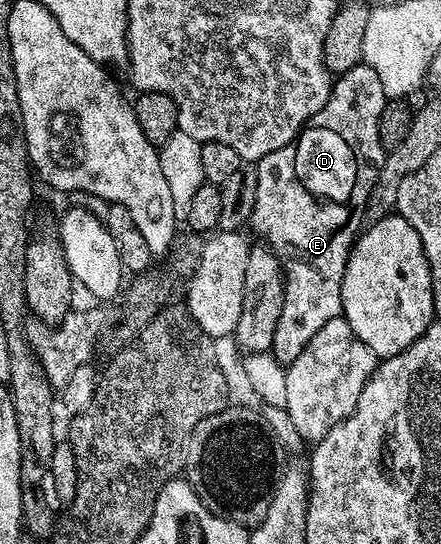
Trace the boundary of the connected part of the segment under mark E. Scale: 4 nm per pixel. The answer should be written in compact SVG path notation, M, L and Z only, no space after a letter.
M362 64L339 75L333 83L327 104L315 112L317 120L329 124L329 132L333 130L333 134L345 142L353 160L353 184L349 194L341 200L319 194L303 182L297 172L299 144L295 140L255 163L257 187L249 226L281 261L281 271L285 274L283 312L279 312L271 351L276 362L294 362L311 336L315 336L327 320L342 317L343 272L355 235L363 222L365 205L369 203L369 195L373 193L387 153L379 140L379 116L386 101L383 84L375 68Z

